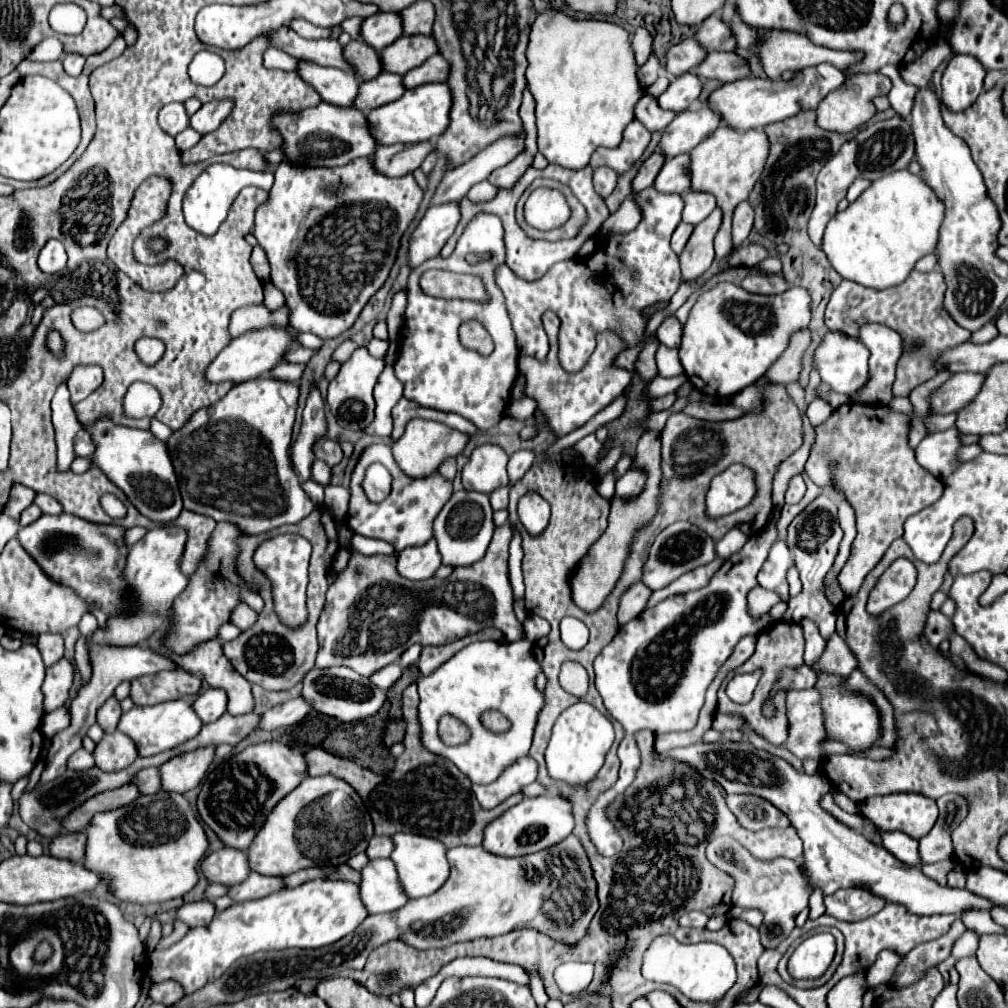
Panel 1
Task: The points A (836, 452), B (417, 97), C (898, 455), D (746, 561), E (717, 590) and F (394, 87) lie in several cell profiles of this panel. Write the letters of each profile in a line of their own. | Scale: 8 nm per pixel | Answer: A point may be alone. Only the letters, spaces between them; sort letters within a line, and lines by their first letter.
A C
B
D E
F

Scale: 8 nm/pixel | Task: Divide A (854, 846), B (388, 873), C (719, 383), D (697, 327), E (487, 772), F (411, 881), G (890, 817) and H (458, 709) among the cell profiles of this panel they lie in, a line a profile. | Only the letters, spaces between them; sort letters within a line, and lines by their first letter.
A
B
C D
E H
F
G

